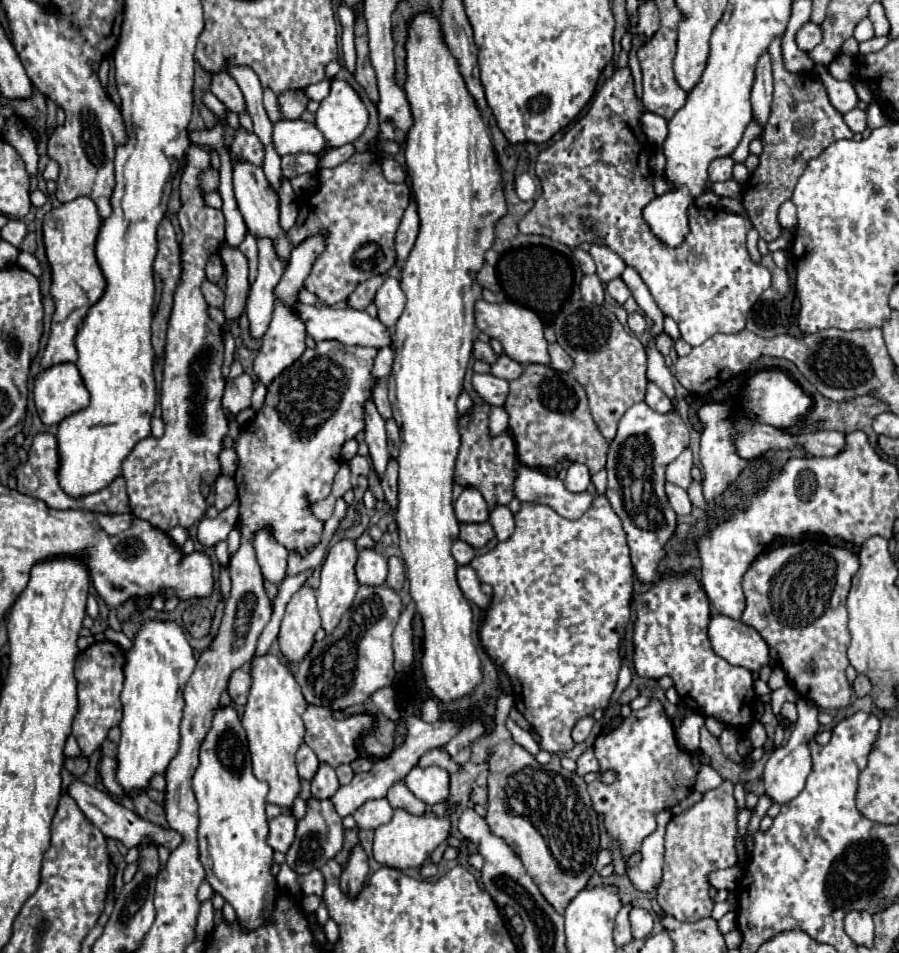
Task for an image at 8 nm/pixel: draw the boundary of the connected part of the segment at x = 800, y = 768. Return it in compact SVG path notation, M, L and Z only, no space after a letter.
M806 699L798 701L798 721L794 725L794 731L788 739L786 745L782 747L776 747L764 767L764 787L766 787L766 793L780 805L792 801L792 797L796 797L804 785L806 785L806 779L812 771L812 755L810 755L810 741L816 737L818 729L820 729L820 723L818 723L818 707Z

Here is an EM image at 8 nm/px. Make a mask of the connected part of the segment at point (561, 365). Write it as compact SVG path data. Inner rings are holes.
M552 343L552 345L548 347L548 351L550 351L550 357L552 357L552 365L550 365L552 369L568 373L568 371L574 367L574 359L572 359L558 343Z

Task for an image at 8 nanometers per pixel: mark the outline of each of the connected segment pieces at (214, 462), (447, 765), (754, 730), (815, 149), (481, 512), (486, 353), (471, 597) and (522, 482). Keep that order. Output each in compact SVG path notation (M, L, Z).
M190 145L180 177L182 207L178 211L178 223L182 229L182 275L174 291L172 313L168 319L164 381L160 389L162 419L166 423L164 435L160 439L148 437L138 441L122 463L132 513L164 531L174 527L188 529L202 519L206 513L206 497L200 487L204 483L214 485L222 475L218 455L224 449L224 437L228 435L228 419L220 405L226 385L226 377L222 375L224 339L220 337L220 325L208 315L208 303L200 289L206 281L204 267L208 259L218 253L226 227L222 211L204 203L206 193L200 187L200 177L210 167L210 153L198 145Z
M430 749L428 753L424 753L424 757L420 757L420 767L430 767L430 765L436 765L444 771L448 771L450 775L458 773L462 769L460 763L456 763L448 753L444 753L442 749Z
M754 723L752 727L750 727L750 731L748 731L748 739L750 739L750 743L754 745L754 747L762 747L764 743L766 743L766 731L764 731L764 727L762 727L762 723Z
M776 37L770 47L772 71L774 71L774 99L768 123L764 125L762 143L764 151L760 155L760 165L752 173L752 185L748 193L742 195L742 205L746 213L750 211L752 225L758 229L764 241L774 241L780 235L778 207L792 197L792 191L804 173L810 159L818 157L832 141L852 139L854 133L844 123L842 113L838 113L828 101L826 87L810 73L792 73L784 67L782 59L782 37Z
M466 487L462 491L462 495L454 503L454 511L460 523L484 523L490 515L484 497L472 487Z
M478 339L474 341L474 357L480 359L480 361L486 361L488 365L496 363L496 359L498 359L498 355L494 353L494 349L488 343L482 343Z
M462 565L458 567L458 585L464 593L464 597L468 601L474 601L478 605L482 605L482 597L484 593L480 591L480 581L478 581L478 575L476 571L470 567L470 565Z
M516 465L518 477L514 493L522 503L542 503L552 507L558 515L566 519L580 519L592 505L590 493L572 493L564 487L558 477L548 477L542 471L530 469L526 465Z

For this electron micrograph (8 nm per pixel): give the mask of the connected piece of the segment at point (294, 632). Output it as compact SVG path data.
M302 585L286 605L286 613L280 625L278 643L282 655L298 663L302 661L314 645L314 635L320 629L320 615L316 609L314 589Z

